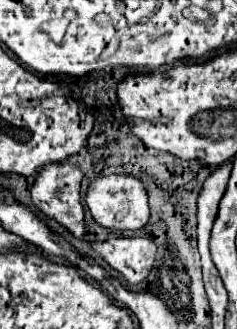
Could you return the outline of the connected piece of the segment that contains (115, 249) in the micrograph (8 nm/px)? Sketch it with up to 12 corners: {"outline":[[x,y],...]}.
{"outline":[[149,237],[89,243],[133,287],[157,255]]}

